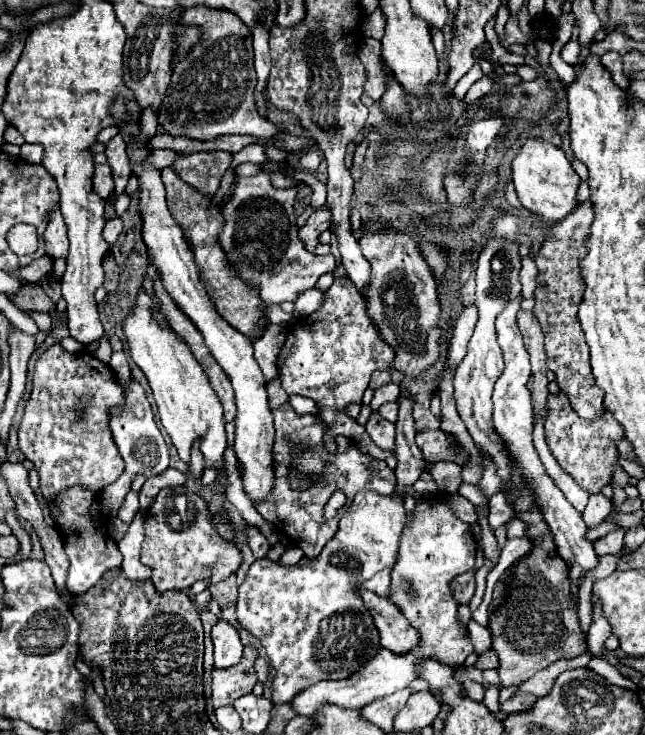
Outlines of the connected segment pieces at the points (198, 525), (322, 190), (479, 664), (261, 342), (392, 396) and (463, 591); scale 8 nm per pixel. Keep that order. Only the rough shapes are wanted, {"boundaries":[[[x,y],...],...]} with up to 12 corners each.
{"boundaries":[[[162,488],[146,516],[142,564],[156,592],[218,584],[240,548],[204,498]],[[292,172],[312,189],[314,210],[326,203],[326,186],[314,174]],[[492,650],[478,656],[474,668],[496,668],[498,662]],[[270,324],[254,342],[254,358],[270,382],[276,354],[284,342],[284,328]],[[394,382],[378,388],[370,402],[376,412],[384,402],[400,396],[400,386]],[[474,570],[450,582],[458,604],[468,604],[474,596]]]}

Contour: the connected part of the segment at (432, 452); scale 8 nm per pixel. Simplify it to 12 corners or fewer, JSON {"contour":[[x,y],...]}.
{"contour":[[444,430],[416,434],[426,462],[470,464],[468,450]]}

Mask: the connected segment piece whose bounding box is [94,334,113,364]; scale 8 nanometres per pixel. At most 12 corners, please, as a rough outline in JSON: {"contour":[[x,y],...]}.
{"contour":[[109,336],[101,338],[94,354],[105,364],[109,363],[113,350],[108,342]]}

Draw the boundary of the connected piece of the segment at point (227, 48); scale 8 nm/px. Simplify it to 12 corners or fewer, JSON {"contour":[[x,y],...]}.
{"contour":[[192,6],[202,42],[174,66],[158,122],[212,140],[282,132],[256,106],[252,32]]}

